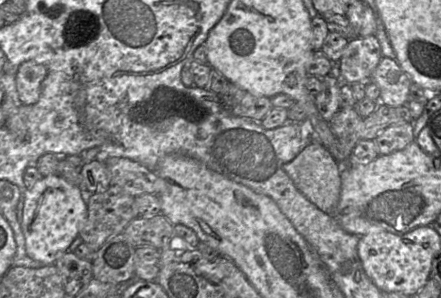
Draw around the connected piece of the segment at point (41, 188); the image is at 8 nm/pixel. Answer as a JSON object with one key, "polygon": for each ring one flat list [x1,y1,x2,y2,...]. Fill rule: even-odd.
{"polygon":[[51,174,24,189,22,200,21,229,26,254,44,266,52,265,67,252,87,218,86,196,76,185,58,174]]}

